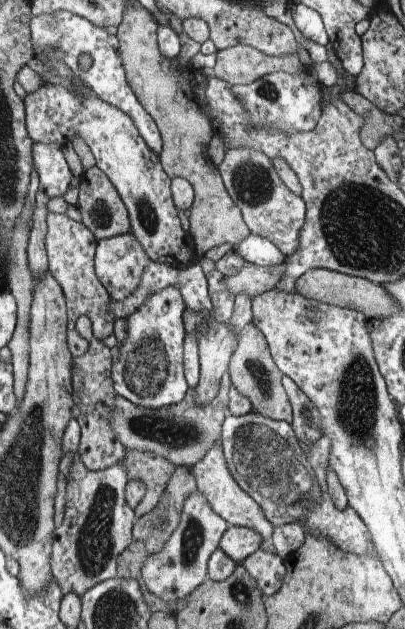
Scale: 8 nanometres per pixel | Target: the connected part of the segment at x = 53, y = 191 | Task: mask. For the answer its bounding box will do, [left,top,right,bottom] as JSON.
[32,143,70,198]

